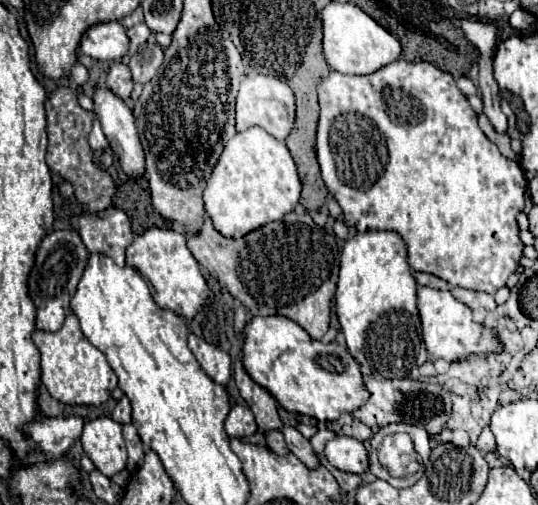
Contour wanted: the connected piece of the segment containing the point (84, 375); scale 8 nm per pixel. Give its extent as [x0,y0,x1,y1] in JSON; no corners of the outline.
[32,313,118,405]

